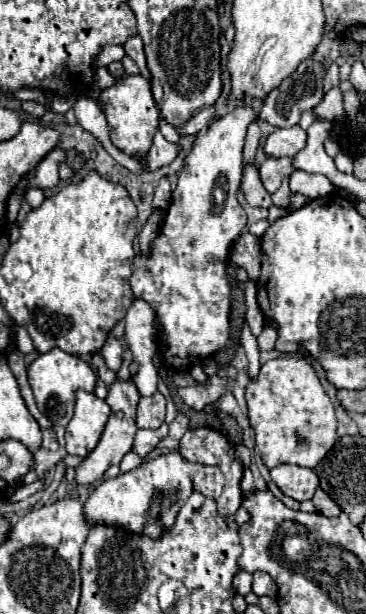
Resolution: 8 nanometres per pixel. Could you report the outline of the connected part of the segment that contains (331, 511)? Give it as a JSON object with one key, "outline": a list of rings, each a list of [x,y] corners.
{"outline":[[[318,489],[316,491],[316,495],[314,495],[314,499],[312,499],[312,503],[316,505],[316,511],[318,513],[322,513],[322,515],[326,515],[326,517],[336,517],[336,515],[340,515],[342,511],[340,511],[340,507],[322,491],[322,489]]]}

